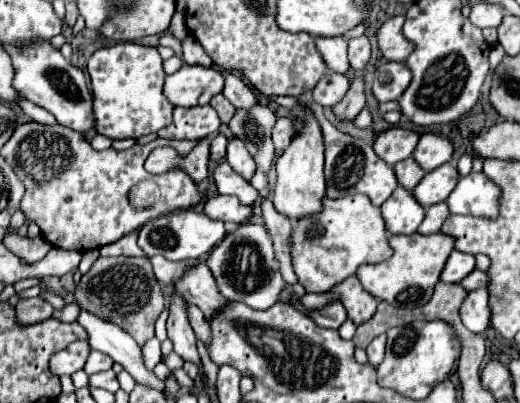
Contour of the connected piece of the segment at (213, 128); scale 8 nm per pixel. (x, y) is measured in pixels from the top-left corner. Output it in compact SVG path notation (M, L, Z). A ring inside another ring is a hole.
M210 105L198 107L174 107L172 125L158 131L158 137L166 139L204 139L212 137L220 129L220 117Z

